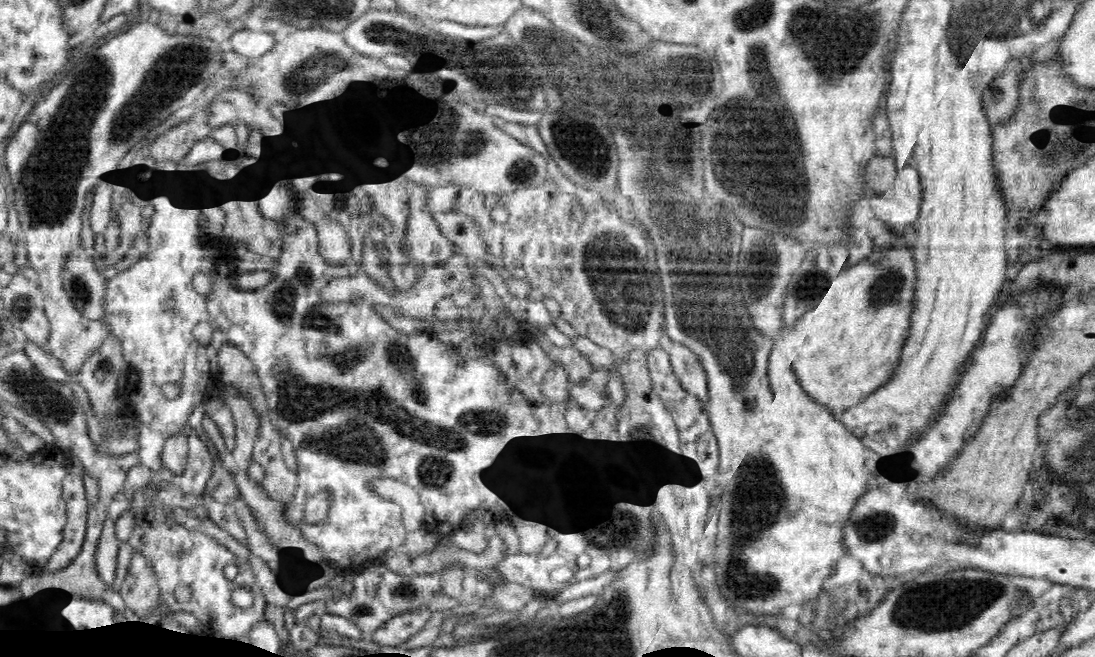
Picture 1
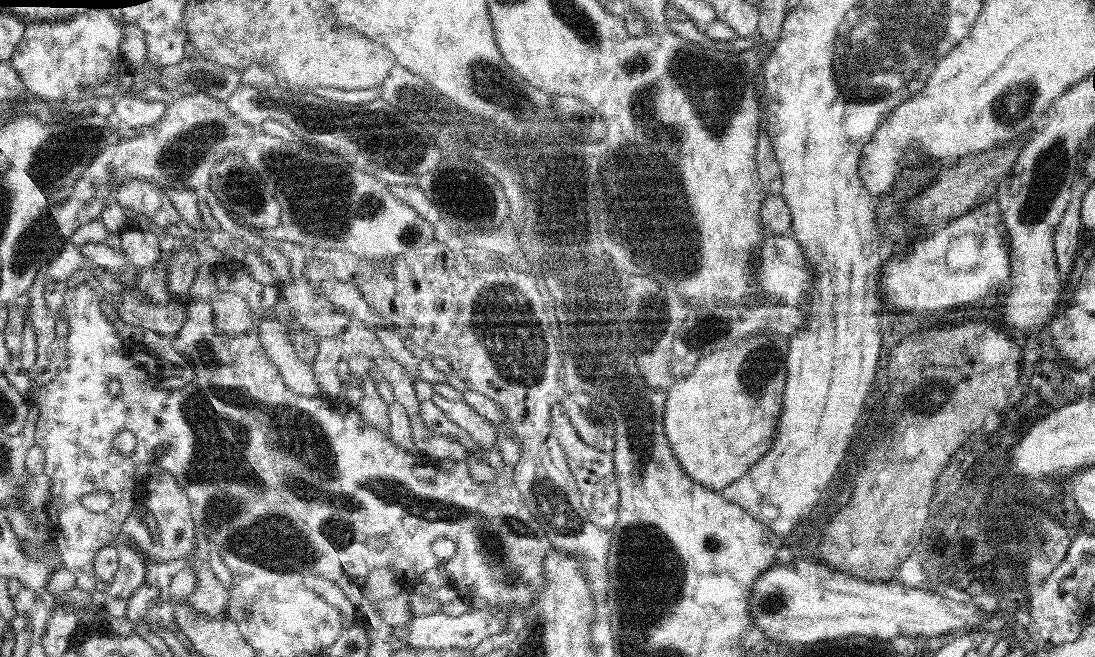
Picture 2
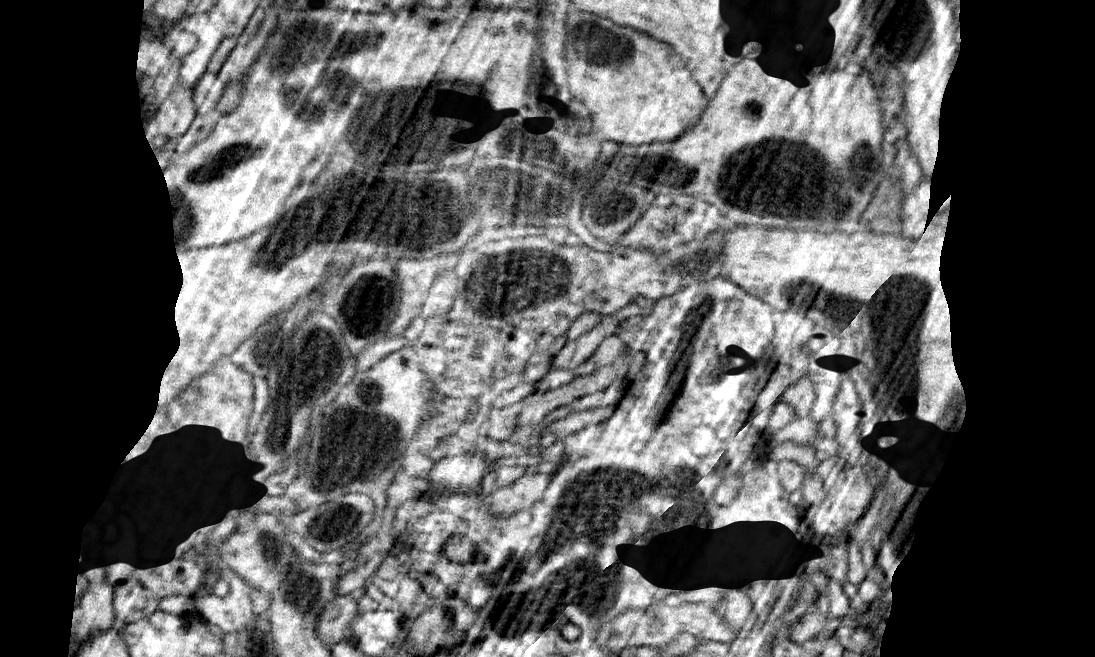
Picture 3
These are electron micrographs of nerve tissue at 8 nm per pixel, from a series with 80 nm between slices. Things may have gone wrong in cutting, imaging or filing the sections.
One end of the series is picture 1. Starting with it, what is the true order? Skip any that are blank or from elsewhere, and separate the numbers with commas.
1, 2, 3

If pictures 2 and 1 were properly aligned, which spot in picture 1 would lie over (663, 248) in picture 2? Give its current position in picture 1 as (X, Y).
(773, 204)

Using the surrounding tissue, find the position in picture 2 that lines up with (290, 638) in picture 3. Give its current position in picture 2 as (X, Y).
(121, 166)

